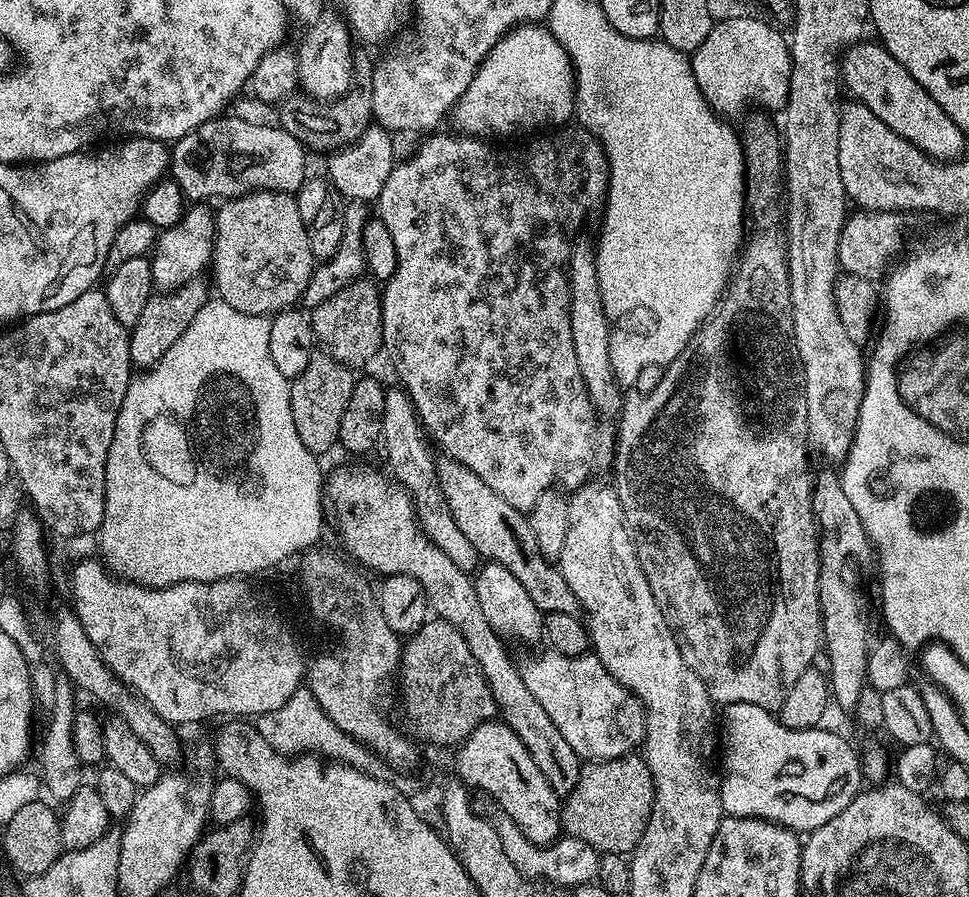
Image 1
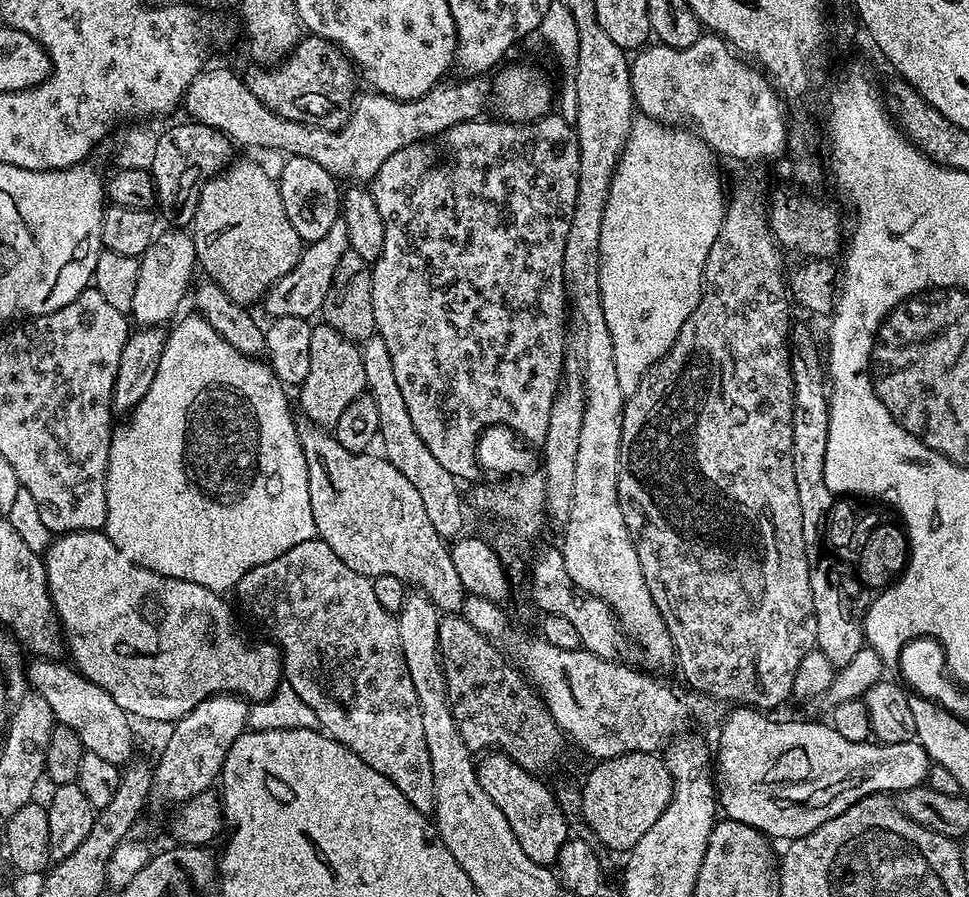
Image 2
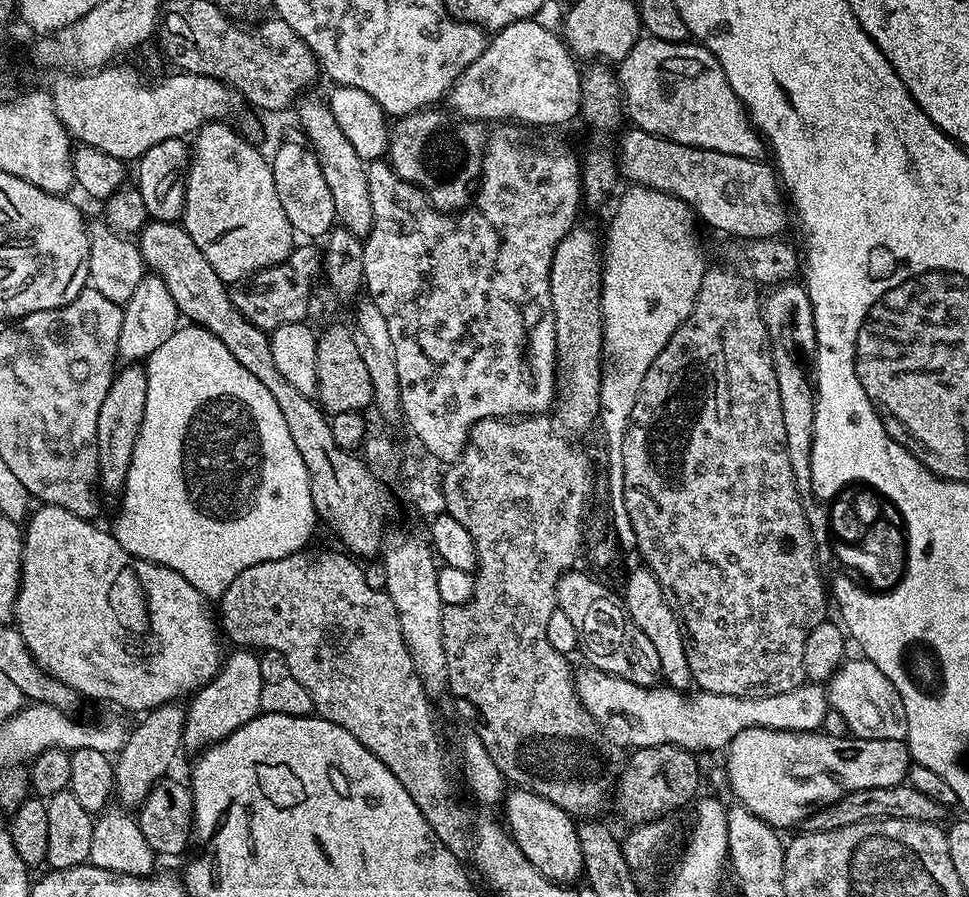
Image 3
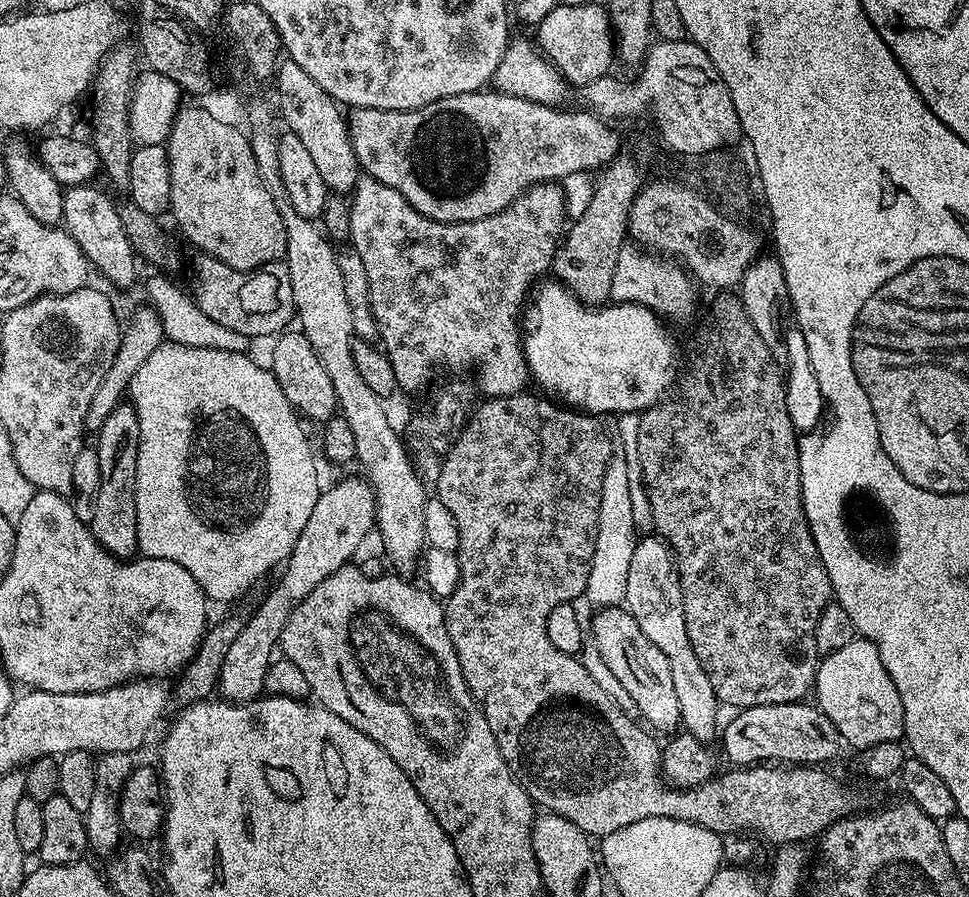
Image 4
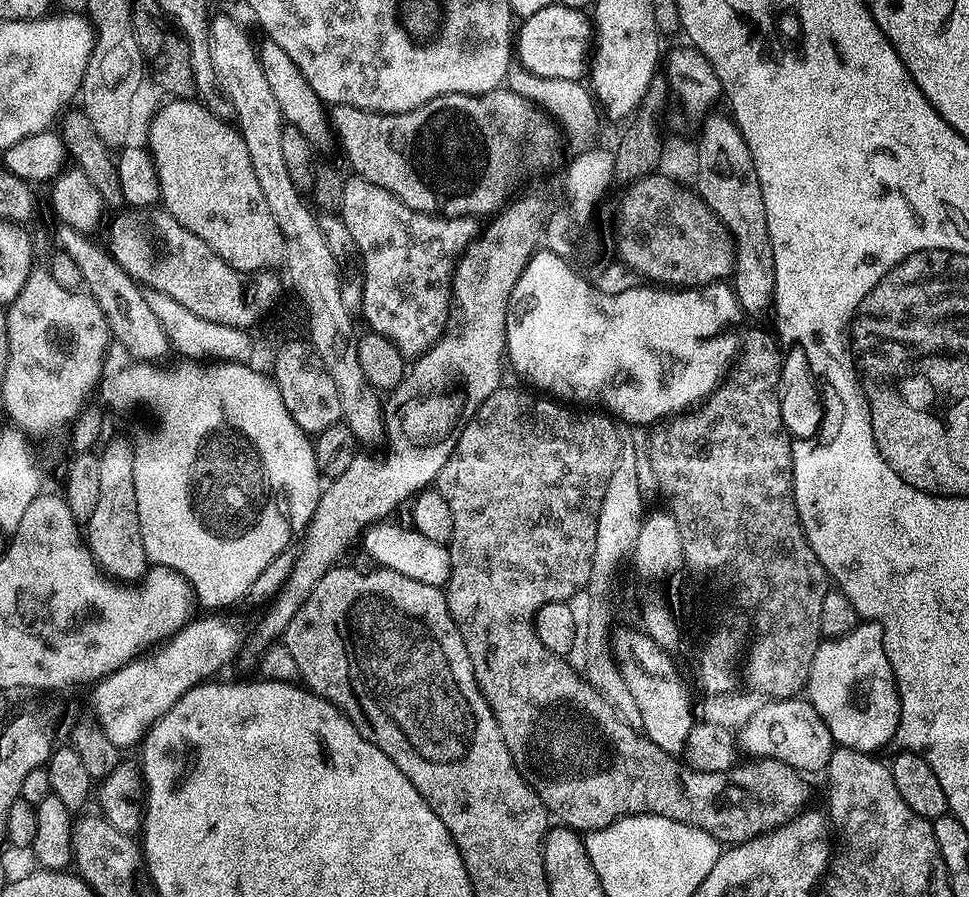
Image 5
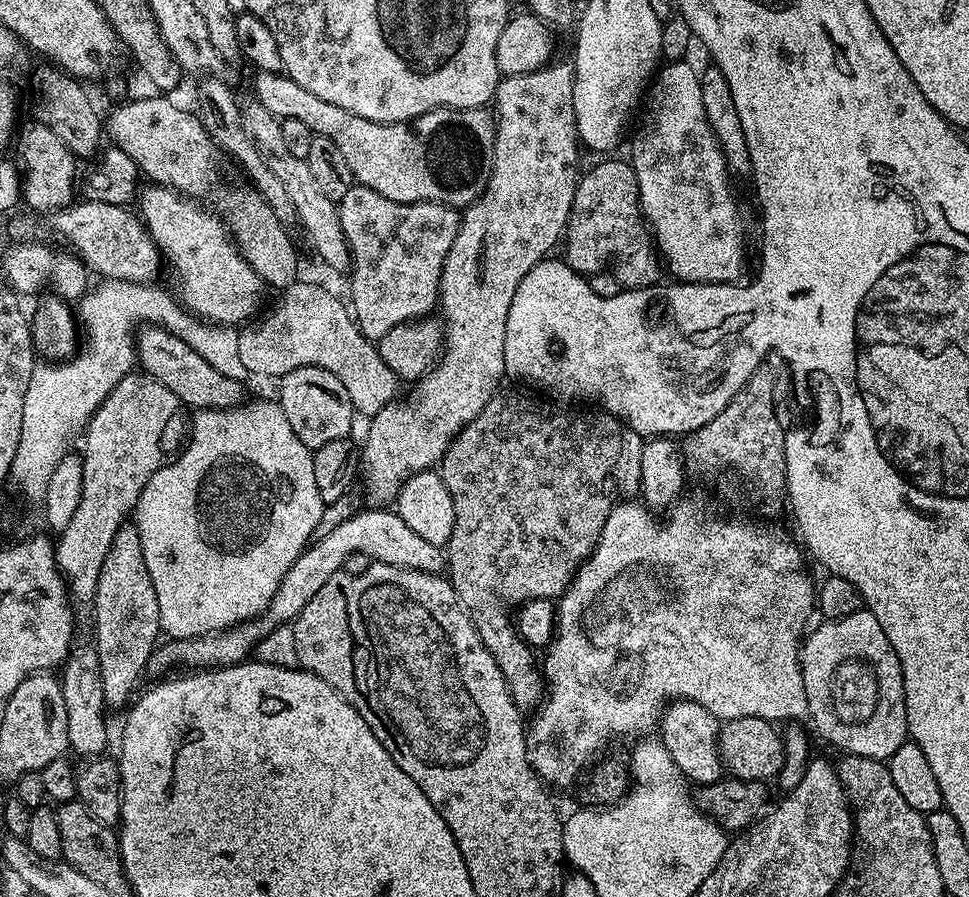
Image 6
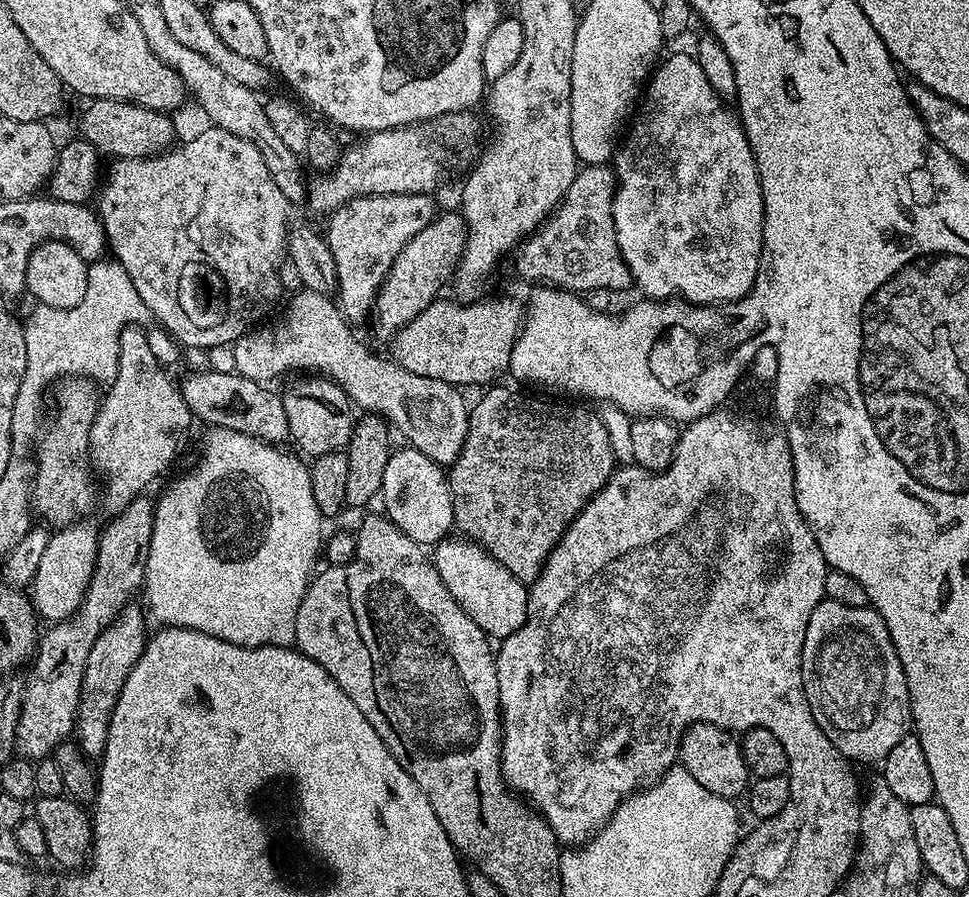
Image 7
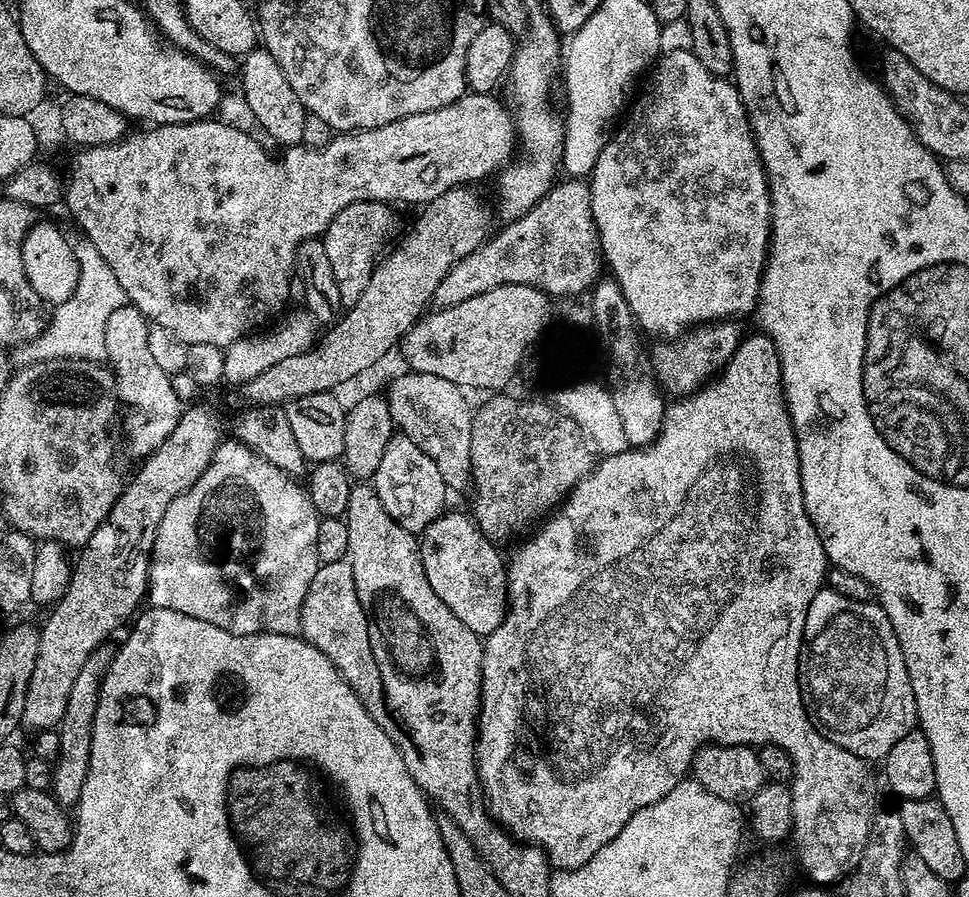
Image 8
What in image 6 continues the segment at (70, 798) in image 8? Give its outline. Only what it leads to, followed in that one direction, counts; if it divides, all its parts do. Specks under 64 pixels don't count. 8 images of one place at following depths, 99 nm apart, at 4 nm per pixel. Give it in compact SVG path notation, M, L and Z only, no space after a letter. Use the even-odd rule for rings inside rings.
M123 523L110 542L106 562L102 562L102 574L98 574L95 608L94 647L100 663L104 706L108 710L123 709L133 697L132 690L139 682L140 675L145 675L148 659L156 651L162 636L158 594L154 594L154 582L150 582L150 570L146 570L142 538L138 538L135 523Z

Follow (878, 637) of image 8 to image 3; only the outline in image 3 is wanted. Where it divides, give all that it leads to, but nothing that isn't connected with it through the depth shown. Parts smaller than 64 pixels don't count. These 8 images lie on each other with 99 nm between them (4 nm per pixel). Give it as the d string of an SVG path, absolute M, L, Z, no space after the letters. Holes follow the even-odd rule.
M863 658L845 659L844 663L836 669L831 680L827 681L826 687L831 711L842 714L842 718L846 718L846 726L853 737L907 741L906 709L902 706L902 698L898 698L898 690L894 686L894 682L890 682L890 678L886 678L886 674L882 674L882 670L878 670L878 666L874 666L874 662Z

